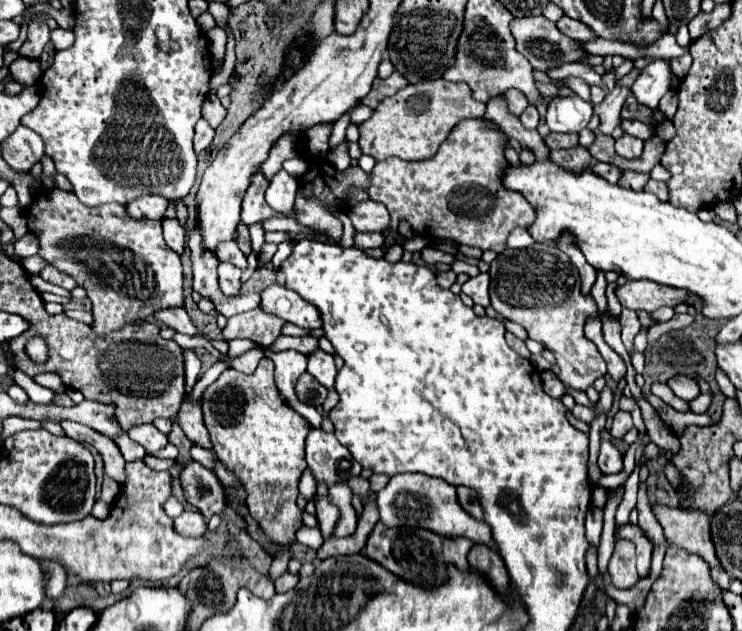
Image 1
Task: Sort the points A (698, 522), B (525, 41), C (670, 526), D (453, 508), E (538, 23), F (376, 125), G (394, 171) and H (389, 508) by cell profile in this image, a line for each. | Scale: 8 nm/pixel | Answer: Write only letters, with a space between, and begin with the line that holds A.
A C
B E
D H
F
G

